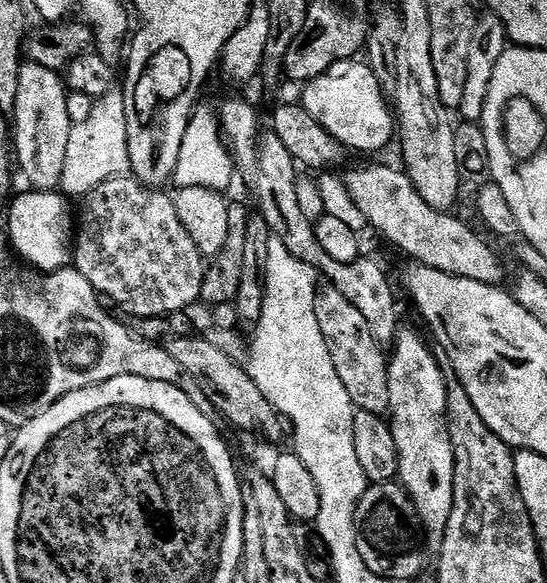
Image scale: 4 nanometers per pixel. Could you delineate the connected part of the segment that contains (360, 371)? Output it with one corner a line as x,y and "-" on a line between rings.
330,284
316,289
315,311
317,324
321,324
321,336
325,336
329,356
333,356
333,368
337,368
337,376
341,376
341,384
345,384
345,392
349,392
356,410
386,415
389,411
389,358
384,347
373,340
373,332
369,332
369,324
365,324
361,312

